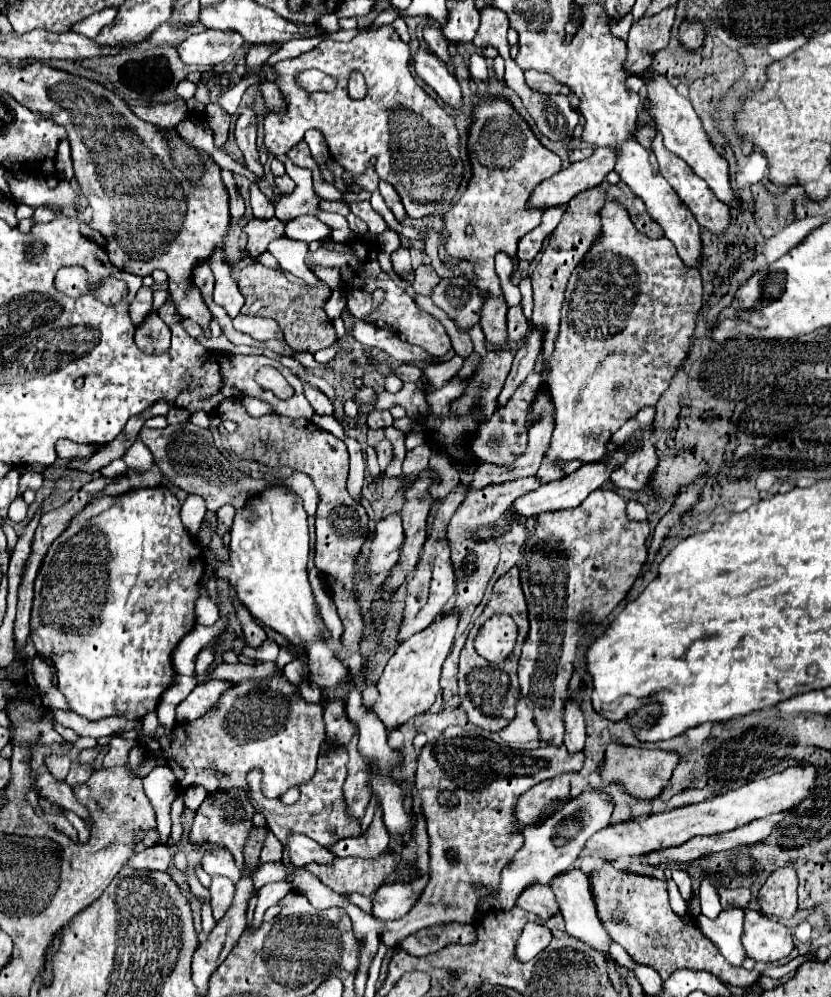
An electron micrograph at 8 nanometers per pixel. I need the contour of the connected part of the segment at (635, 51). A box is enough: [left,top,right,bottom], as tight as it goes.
[626,4,678,74]

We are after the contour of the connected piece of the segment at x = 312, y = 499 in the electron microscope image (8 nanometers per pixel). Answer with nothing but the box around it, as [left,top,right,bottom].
[286,472,318,516]

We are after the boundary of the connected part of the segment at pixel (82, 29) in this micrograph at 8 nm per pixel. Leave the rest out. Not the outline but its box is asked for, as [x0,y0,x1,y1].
[74,8,117,38]

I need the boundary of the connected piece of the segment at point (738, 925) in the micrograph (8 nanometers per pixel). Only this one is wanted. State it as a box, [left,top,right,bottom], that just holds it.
[698,908,746,966]

